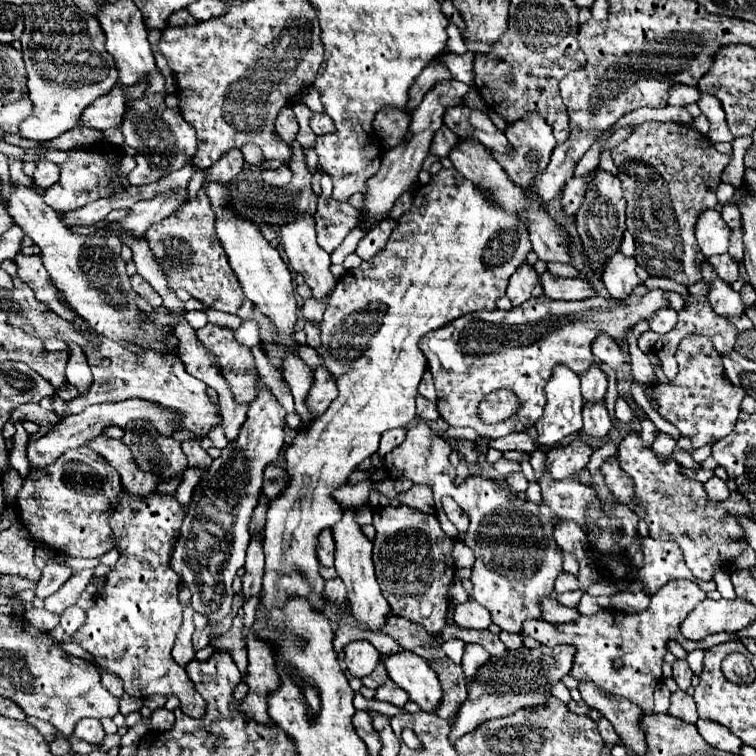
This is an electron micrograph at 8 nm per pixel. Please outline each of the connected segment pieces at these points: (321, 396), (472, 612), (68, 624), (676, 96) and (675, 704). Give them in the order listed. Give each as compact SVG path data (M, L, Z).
M324 367L314 369L314 385L306 399L310 411L316 417L322 415L330 407L330 401L334 401L334 397L338 397L338 387L334 385L334 377L330 377L330 373L326 373Z
M468 599L466 603L456 607L454 623L460 625L462 629L478 629L478 631L482 631L482 629L488 629L492 621L490 621L488 611L480 603Z
M78 605L68 607L68 609L60 615L60 625L64 627L66 635L74 635L82 623L84 623L84 609L80 609Z
M674 85L670 89L670 99L668 105L678 105L678 107L686 107L690 103L696 103L700 99L700 91L696 87L688 87L688 85Z
M676 691L672 693L672 699L670 699L670 707L668 711L672 717L678 717L678 719L684 719L688 723L696 723L698 721L698 713L696 713L696 703L692 699L690 693L686 691Z

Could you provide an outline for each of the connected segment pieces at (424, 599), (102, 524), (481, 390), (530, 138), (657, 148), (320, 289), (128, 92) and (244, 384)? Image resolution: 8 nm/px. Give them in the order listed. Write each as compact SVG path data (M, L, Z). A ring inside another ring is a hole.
M408 505L376 509L374 527L376 577L392 613L420 623L432 635L440 633L446 625L448 587L454 579L452 547L456 541L442 531L434 515Z
M82 447L76 449L76 453L64 453L54 465L30 468L22 489L16 495L16 513L20 511L20 523L30 537L66 557L92 559L108 553L114 547L108 523L122 493L120 477L114 477L116 471L108 461L92 449Z
M652 289L648 295L632 295L626 301L590 297L582 301L552 301L548 297L530 299L510 311L478 311L458 317L450 325L426 333L420 349L428 359L438 393L438 411L452 427L472 427L480 435L490 435L478 417L480 401L498 389L508 389L516 397L536 397L536 421L546 405L546 381L556 365L566 365L574 373L584 373L592 365L592 339L604 331L618 339L640 319L648 319L654 311L668 307L664 291ZM550 319L550 321L534 321Z
M528 113L526 117L518 119L518 121L512 121L512 123L506 123L506 131L508 131L508 141L514 149L514 153L506 153L506 155L500 155L500 153L492 153L492 157L502 165L502 169L508 173L508 177L518 183L518 187L522 187L524 195L532 201L538 201L542 207L546 207L546 203L540 199L540 197L534 197L534 193L530 193L530 181L534 181L534 173L546 169L548 161L550 161L550 155L552 155L552 149L556 145L554 141L554 135L552 135L552 129L550 125L546 125L544 117L542 115L536 115L536 113Z
M644 123L638 127L638 131L634 135L630 135L624 143L620 143L614 151L612 151L612 157L614 157L614 163L616 167L620 169L620 175L618 179L622 181L622 189L624 189L624 197L628 201L628 207L626 207L626 229L634 235L636 239L636 263L642 265L650 275L654 277L668 277L668 279L674 279L676 283L682 283L682 285L692 285L696 281L702 279L702 273L700 273L700 265L702 265L702 259L706 259L702 255L702 251L698 249L698 243L696 243L696 237L694 237L694 225L696 225L696 219L698 219L698 213L702 213L702 209L706 207L712 207L716 205L716 187L720 183L720 173L724 171L724 167L730 163L730 157L728 155L722 155L714 149L714 145L696 129L688 127L688 125L676 125L676 123Z
M310 215L294 217L294 221L290 221L288 225L282 225L280 237L282 237L282 245L284 245L284 251L286 251L290 267L304 277L304 283L312 289L312 297L314 299L328 297L334 291L334 287L336 287L336 279L334 279L332 271L330 271L330 267L332 267L330 255L316 241L314 219Z
M136 83L126 89L122 89L122 85L116 85L114 89L110 89L110 93L106 93L104 97L98 97L84 109L84 113L82 113L84 127L96 129L96 131L120 127L122 115L126 111L126 101L132 97L140 99L144 89L146 89L146 83L142 83L142 85Z
M208 323L196 331L198 339L218 357L222 375L234 391L238 403L248 403L258 395L258 373L254 357L246 345L234 339L234 331Z

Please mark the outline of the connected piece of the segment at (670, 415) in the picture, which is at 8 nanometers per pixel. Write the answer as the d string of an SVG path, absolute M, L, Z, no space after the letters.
M702 335L684 337L676 349L676 361L676 377L668 383L652 385L652 397L658 403L656 411L668 423L678 427L678 431L692 441L694 449L702 445L712 445L726 437L730 429L734 429L734 421L738 419L744 391L724 379L720 353Z

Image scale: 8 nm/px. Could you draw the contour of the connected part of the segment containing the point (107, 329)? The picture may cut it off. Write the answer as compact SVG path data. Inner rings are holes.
M16 187L10 197L8 213L24 229L24 233L40 247L40 257L50 273L54 285L66 297L64 301L98 333L110 337L112 341L126 341L126 345L136 343L138 349L154 349L156 353L176 355L176 345L162 345L162 341L154 341L154 329L146 325L146 329L138 329L134 325L134 317L144 313L136 305L138 293L130 285L130 277L126 275L126 263L120 255L120 239L118 237L98 237L98 235L78 235L72 233L66 225L62 225L60 215L50 209L42 197L30 187Z

